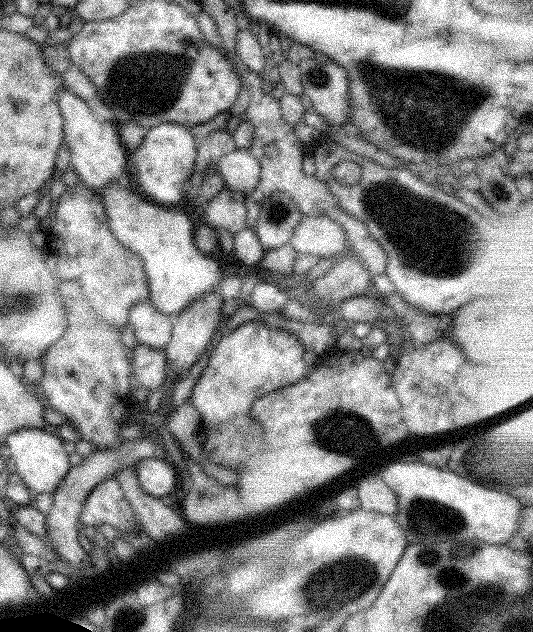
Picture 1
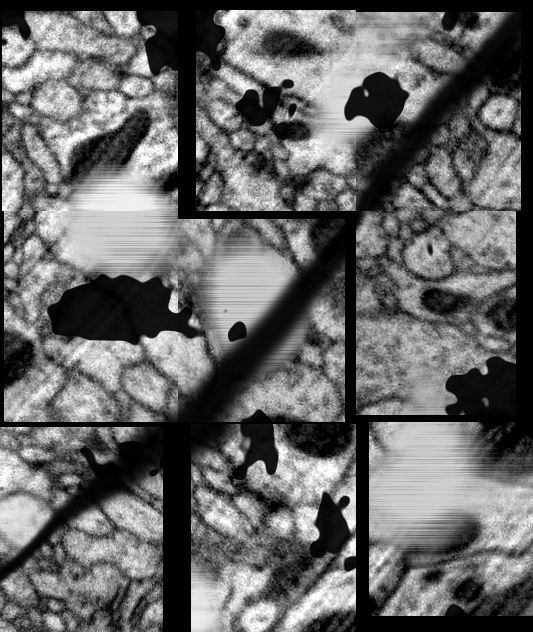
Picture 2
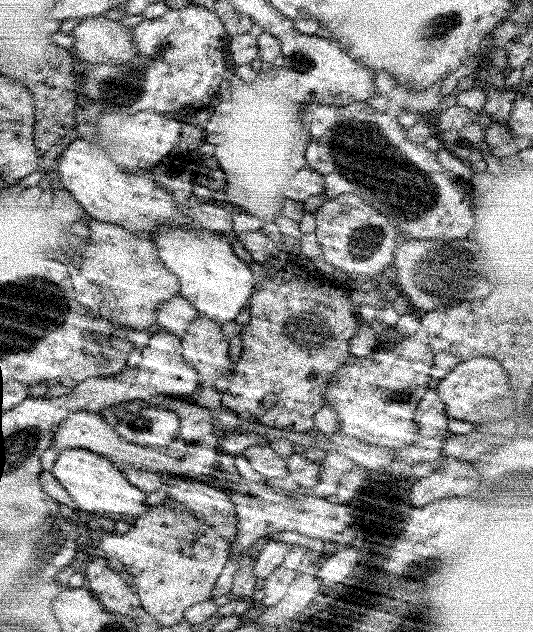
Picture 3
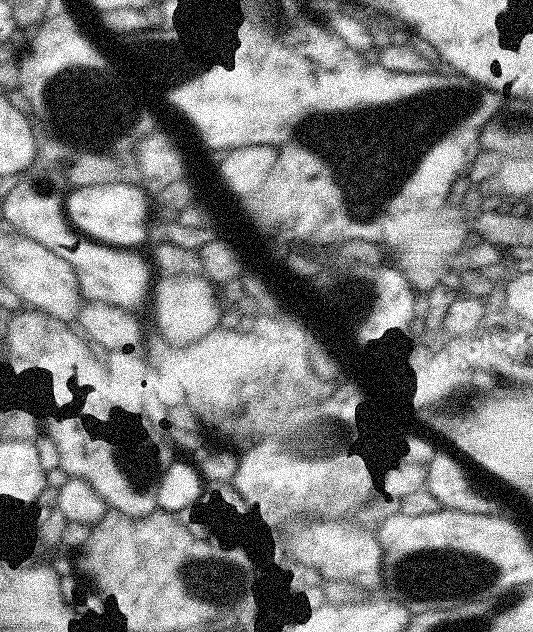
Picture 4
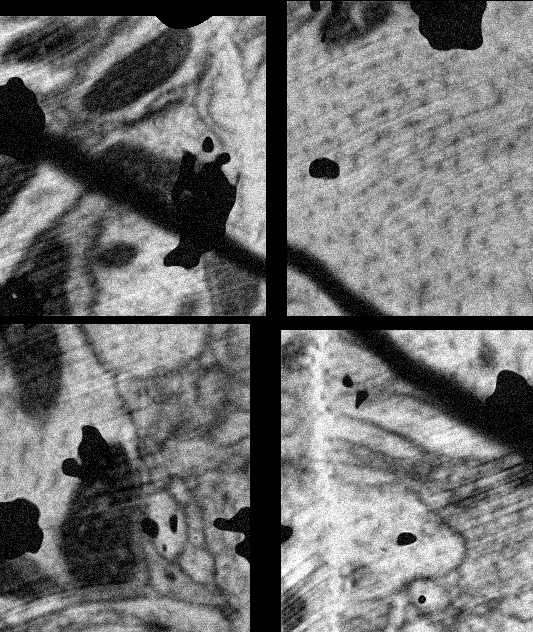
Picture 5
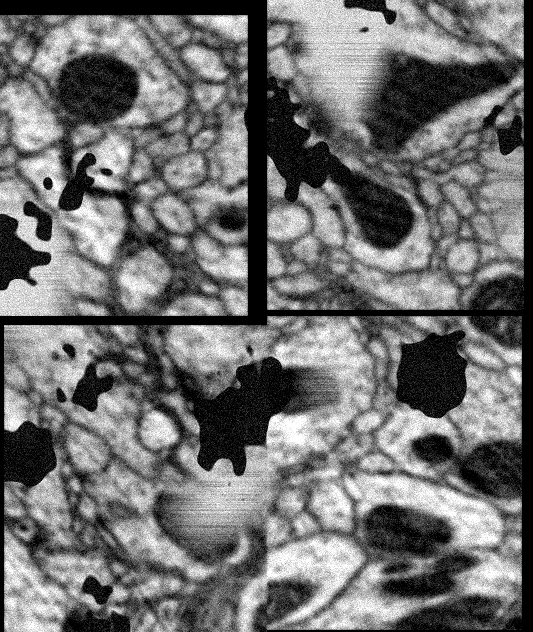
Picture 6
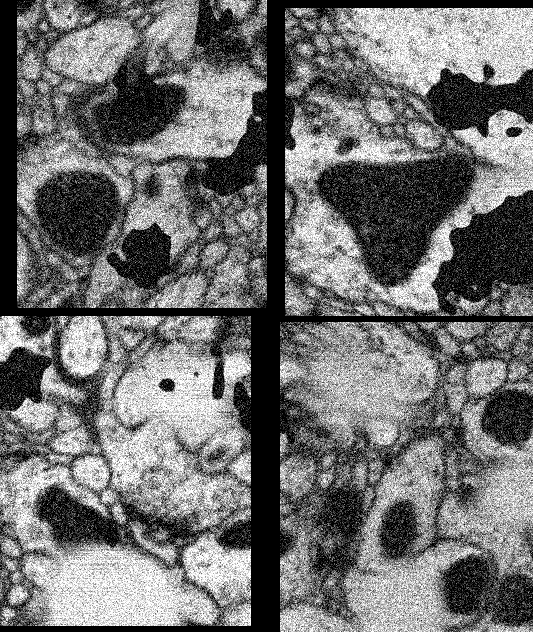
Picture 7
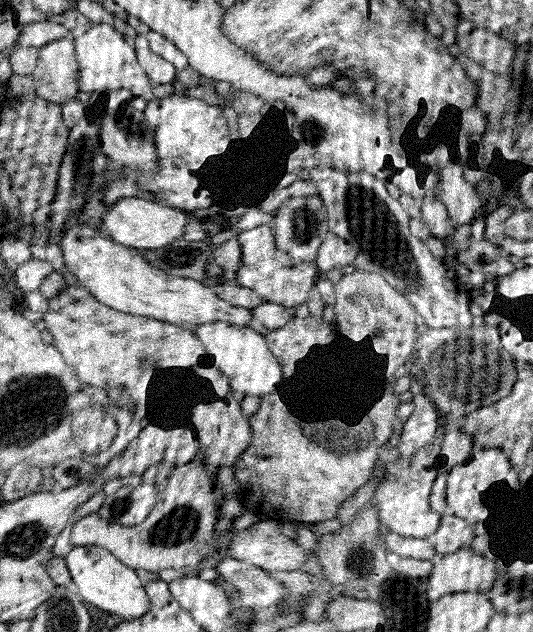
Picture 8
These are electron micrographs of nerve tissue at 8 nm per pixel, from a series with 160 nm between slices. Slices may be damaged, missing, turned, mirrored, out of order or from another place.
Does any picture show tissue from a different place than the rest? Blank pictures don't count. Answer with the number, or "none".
5

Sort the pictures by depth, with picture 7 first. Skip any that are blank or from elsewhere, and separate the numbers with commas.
7, 4, 6, 1, 2, 3, 8

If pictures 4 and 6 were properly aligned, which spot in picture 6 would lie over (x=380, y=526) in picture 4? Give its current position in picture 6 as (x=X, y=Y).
(x=339, y=476)

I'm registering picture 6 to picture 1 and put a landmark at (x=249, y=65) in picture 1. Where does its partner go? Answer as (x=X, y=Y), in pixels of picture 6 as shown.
(x=210, y=75)

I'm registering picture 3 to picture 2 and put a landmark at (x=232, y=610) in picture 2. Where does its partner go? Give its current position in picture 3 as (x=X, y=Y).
(x=308, y=571)

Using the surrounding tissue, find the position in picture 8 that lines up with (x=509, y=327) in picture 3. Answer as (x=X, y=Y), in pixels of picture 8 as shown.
(x=520, y=421)

